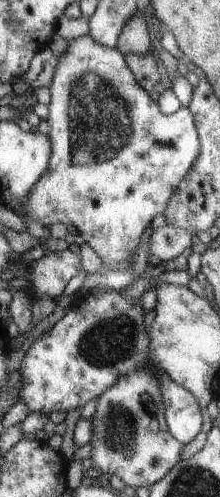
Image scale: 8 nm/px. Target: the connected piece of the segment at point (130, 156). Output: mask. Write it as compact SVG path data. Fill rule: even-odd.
M82 35L67 42L66 51L62 54L62 57L58 58L58 61L53 63L54 71L48 87L50 101L47 105L48 117L46 122L50 128L47 135L51 143L49 162L45 172L22 200L22 212L46 227L58 222L66 227L71 225L77 234L82 237L82 242L88 244L95 251L95 254L102 260L103 265L108 266L111 270L123 271L127 267L130 268L126 266L125 260L135 250L135 246L139 242L139 234L143 232L143 228L151 222L151 218L155 214L162 214L171 193L178 189L179 181L186 177L186 172L190 169L190 166L198 160L198 154L201 153L201 143L198 139L197 127L194 125L194 115L190 114L190 110L181 106L175 112L164 115L157 108L157 102L153 102L147 96L147 92L143 90L143 87L139 86L134 73L126 65L125 56L115 47L108 47L95 42L89 35Z

